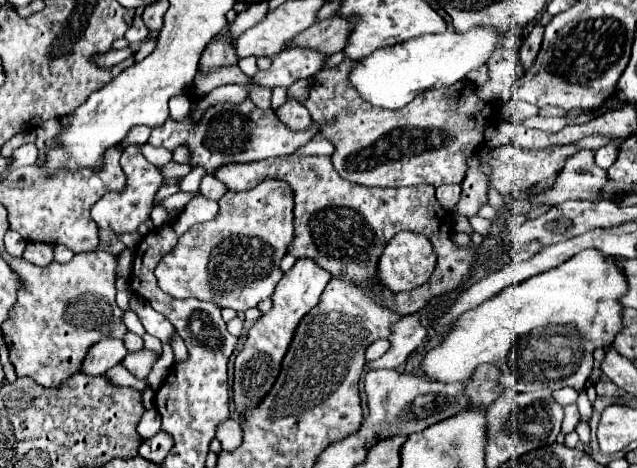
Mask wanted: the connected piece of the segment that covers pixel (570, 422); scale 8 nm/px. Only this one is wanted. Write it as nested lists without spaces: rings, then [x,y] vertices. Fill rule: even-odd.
[[[570,404],[564,408],[566,410],[566,416],[564,416],[564,424],[562,424],[562,434],[568,434],[574,430],[574,426],[578,424],[580,420],[580,412],[578,412],[578,406],[576,404]]]

